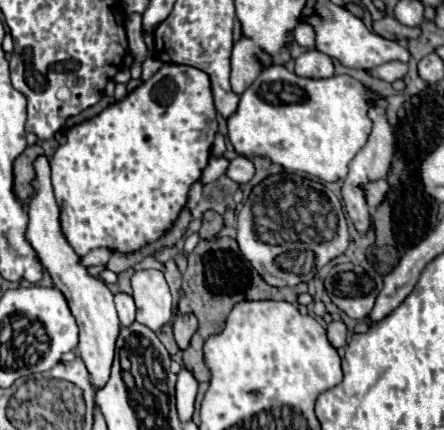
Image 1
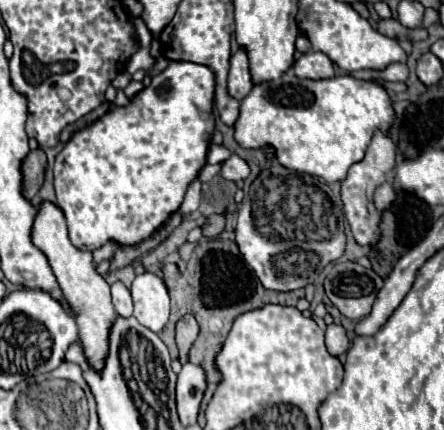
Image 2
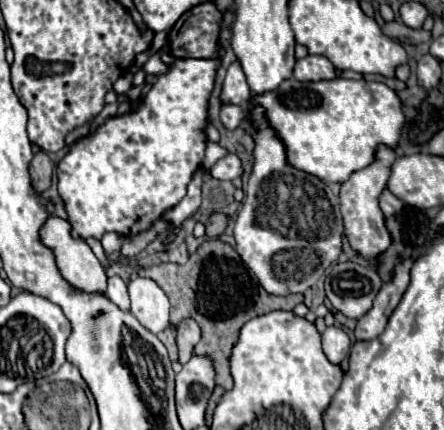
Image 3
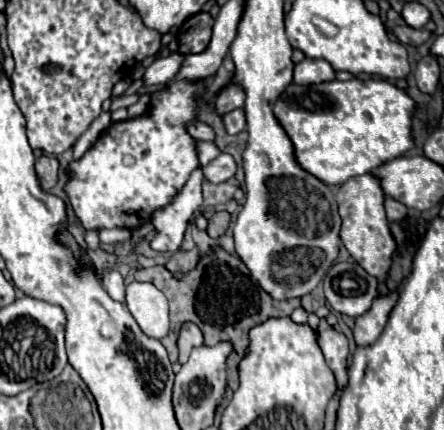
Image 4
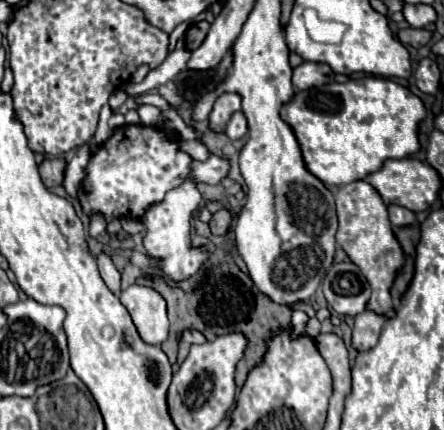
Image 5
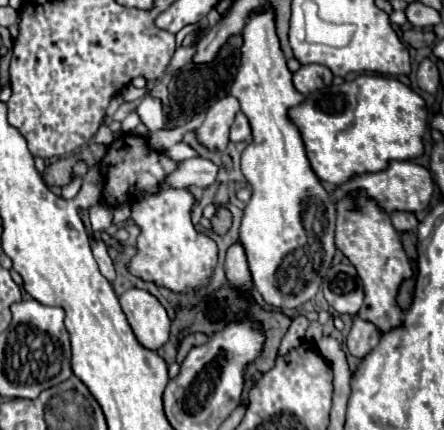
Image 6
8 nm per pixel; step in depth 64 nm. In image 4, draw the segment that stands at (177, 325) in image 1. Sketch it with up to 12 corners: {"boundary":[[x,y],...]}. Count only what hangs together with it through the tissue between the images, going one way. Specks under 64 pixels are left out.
{"boundary":[[186,322],[178,334],[180,364],[202,346],[202,332]]}

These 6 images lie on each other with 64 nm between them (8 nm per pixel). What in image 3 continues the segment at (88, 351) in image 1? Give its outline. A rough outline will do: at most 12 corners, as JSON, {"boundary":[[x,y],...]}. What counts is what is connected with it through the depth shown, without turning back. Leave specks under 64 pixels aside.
{"boundary":[[50,214],[40,242],[76,290],[106,294],[106,272],[70,224]]}

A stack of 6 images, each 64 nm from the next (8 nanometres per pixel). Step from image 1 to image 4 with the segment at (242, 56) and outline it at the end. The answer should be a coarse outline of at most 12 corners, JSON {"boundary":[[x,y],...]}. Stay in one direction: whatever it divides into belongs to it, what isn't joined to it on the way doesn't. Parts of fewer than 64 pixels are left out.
{"boundary":[[228,82],[216,98],[216,110],[224,112],[244,106],[244,88]]}

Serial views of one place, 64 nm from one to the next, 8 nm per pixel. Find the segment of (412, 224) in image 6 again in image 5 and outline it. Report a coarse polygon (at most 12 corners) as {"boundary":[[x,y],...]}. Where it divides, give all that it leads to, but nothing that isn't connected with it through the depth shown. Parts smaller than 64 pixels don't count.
{"boundary":[[390,204],[388,214],[394,226],[414,222],[414,212]]}

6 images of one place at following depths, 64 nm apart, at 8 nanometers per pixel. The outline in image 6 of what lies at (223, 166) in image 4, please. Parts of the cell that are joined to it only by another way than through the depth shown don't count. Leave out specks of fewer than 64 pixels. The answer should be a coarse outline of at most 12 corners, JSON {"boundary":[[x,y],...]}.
{"boundary":[[190,158],[168,176],[164,188],[210,186],[220,166]]}

